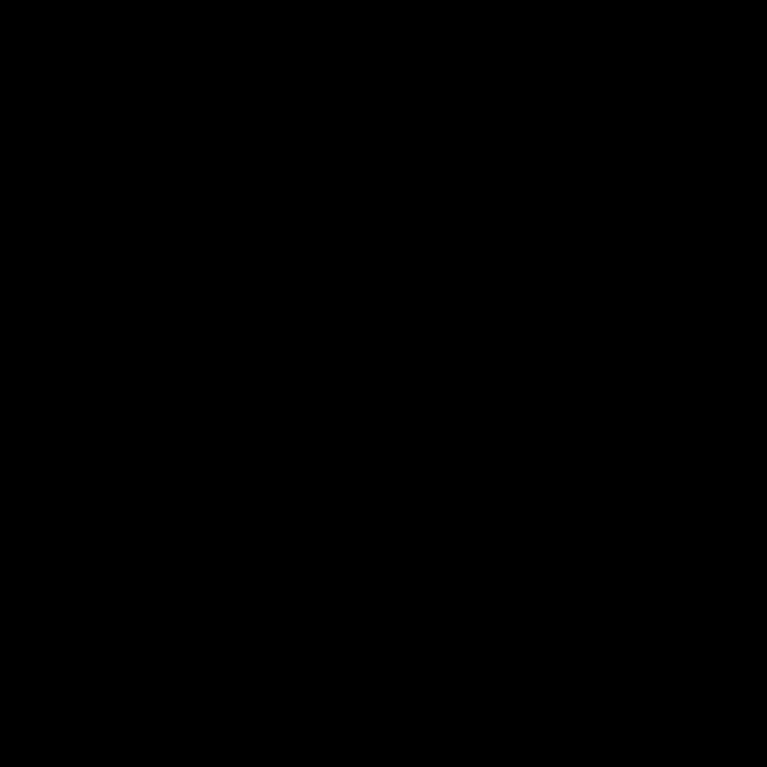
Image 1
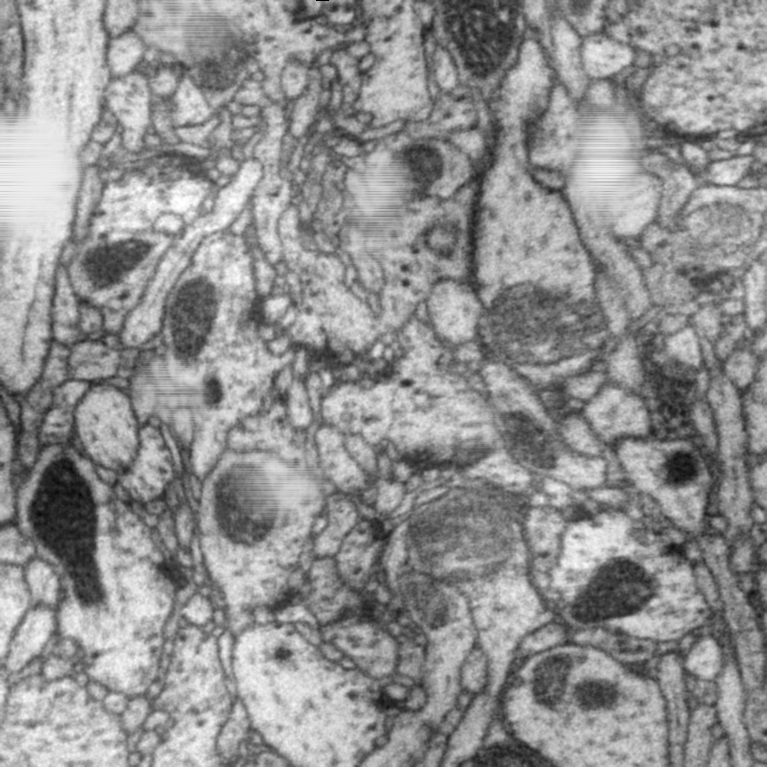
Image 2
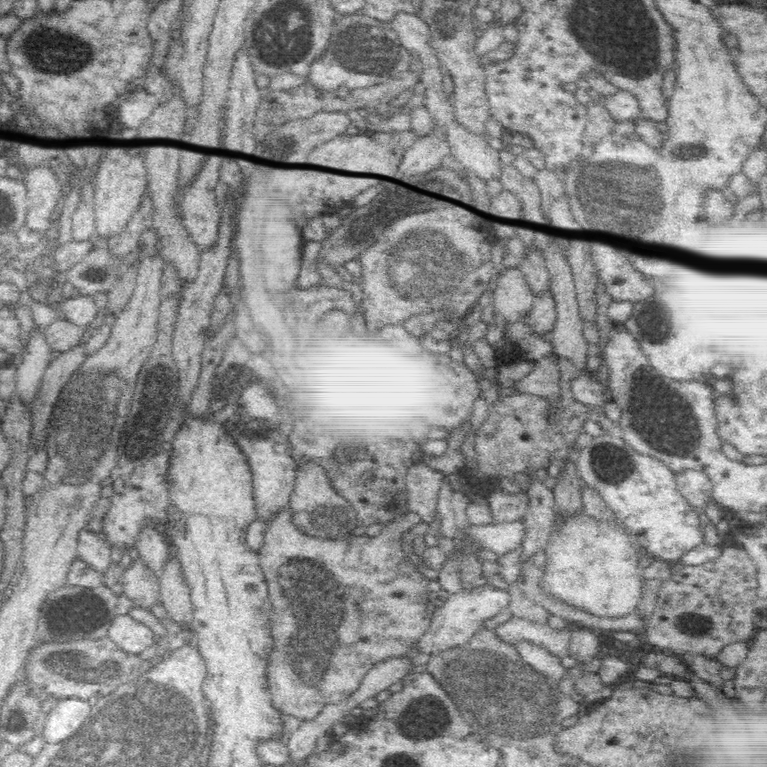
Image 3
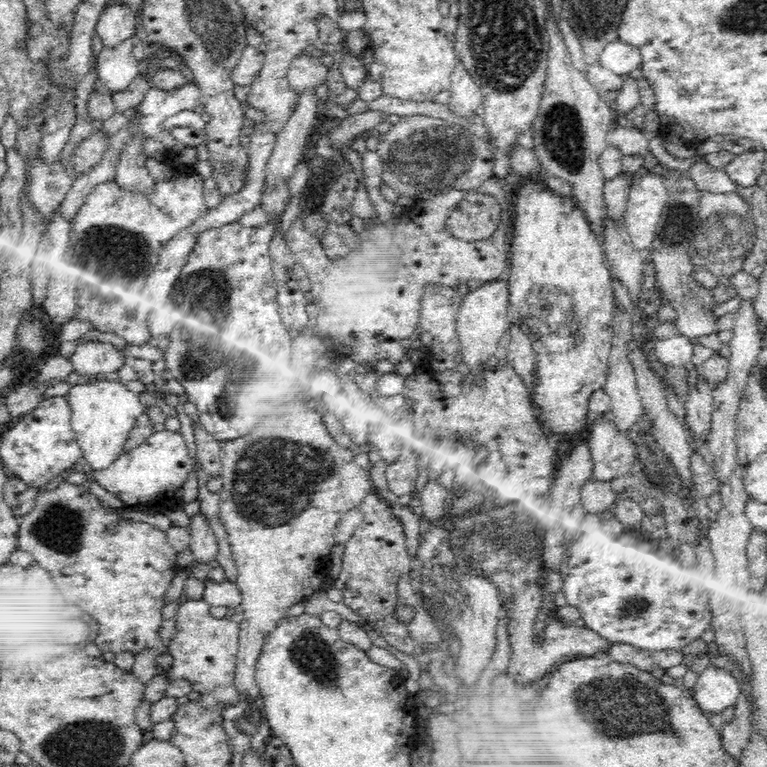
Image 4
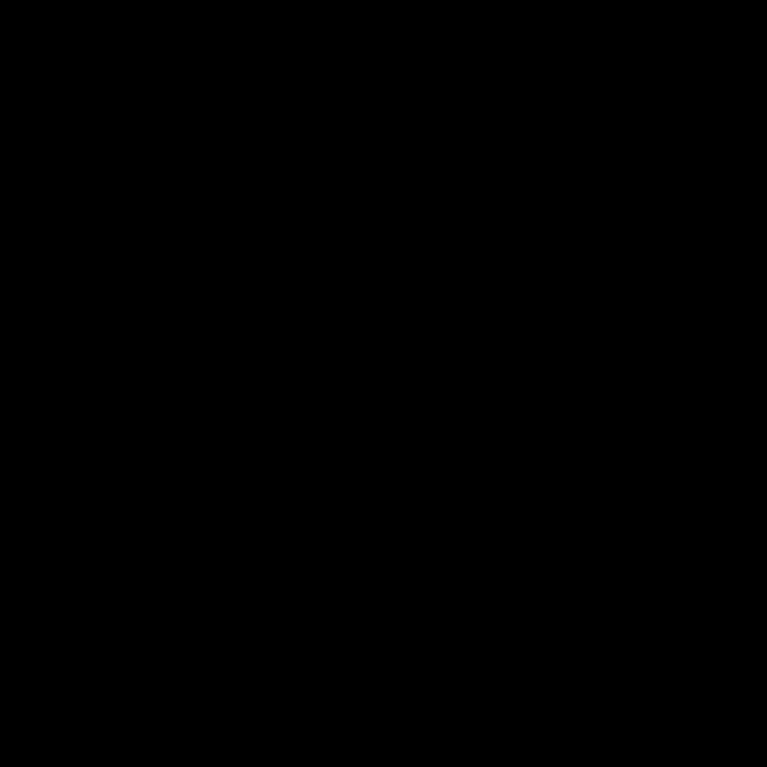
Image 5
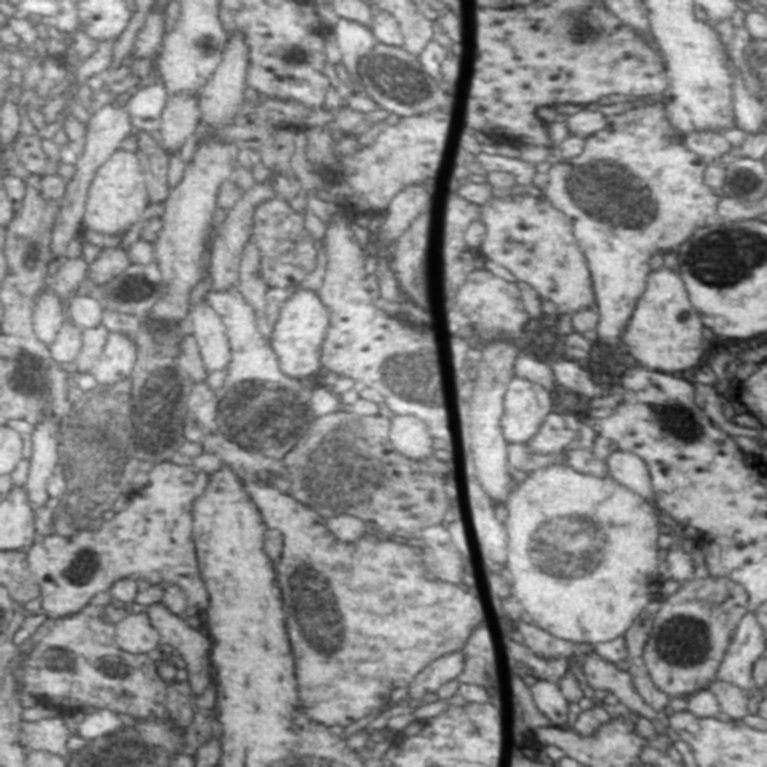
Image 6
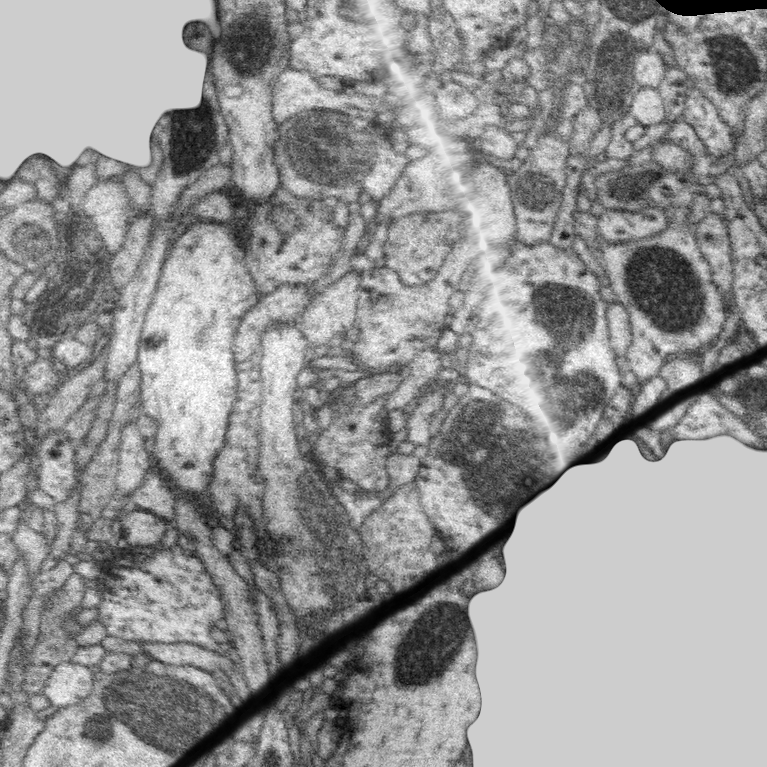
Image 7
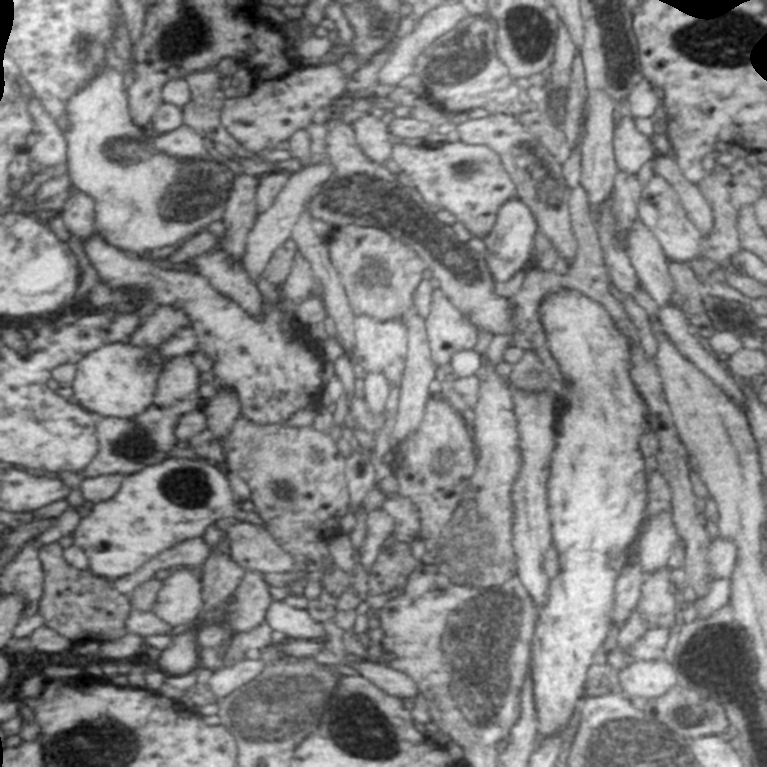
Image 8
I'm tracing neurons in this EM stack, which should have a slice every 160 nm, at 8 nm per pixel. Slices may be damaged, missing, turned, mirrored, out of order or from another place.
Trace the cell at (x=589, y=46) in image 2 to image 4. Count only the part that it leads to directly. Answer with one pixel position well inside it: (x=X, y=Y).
(x=619, y=58)

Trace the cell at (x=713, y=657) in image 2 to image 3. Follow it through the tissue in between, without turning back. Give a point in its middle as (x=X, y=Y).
(x=68, y=716)

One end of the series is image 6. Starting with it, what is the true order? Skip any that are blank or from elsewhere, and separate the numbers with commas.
6, 3, 8, 7, 4, 2

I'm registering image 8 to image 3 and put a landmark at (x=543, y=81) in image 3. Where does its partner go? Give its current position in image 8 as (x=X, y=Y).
(x=262, y=90)

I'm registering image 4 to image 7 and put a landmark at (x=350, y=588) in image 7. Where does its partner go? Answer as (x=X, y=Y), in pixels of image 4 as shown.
(x=432, y=580)

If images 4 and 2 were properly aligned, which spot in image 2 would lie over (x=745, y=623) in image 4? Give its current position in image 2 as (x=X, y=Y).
(x=729, y=614)

